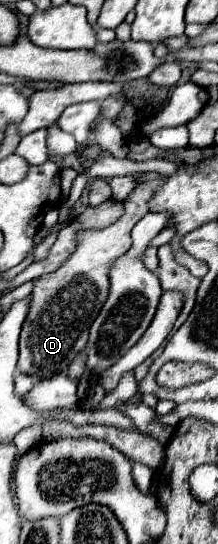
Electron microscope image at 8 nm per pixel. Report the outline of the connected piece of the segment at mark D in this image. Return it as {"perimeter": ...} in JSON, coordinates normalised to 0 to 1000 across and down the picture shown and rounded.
{"perimeter":[[[739,333],[638,336],[564,369],[573,388],[518,414],[362,425],[353,454],[317,476],[261,498],[151,513],[142,572],[124,575],[87,623],[78,678],[96,686],[280,686],[344,660],[362,649],[362,619],[417,601],[491,550],[500,487],[601,454],[601,421],[683,392],[683,362],[729,340]]]}

